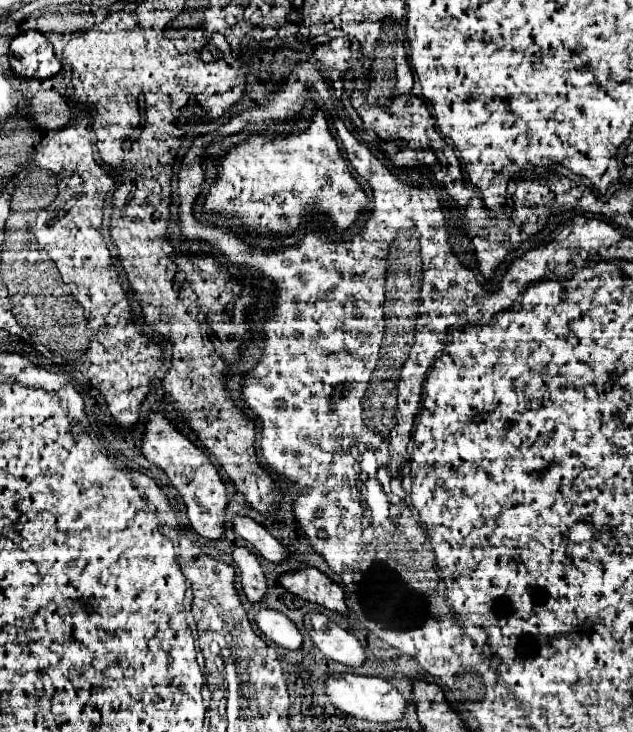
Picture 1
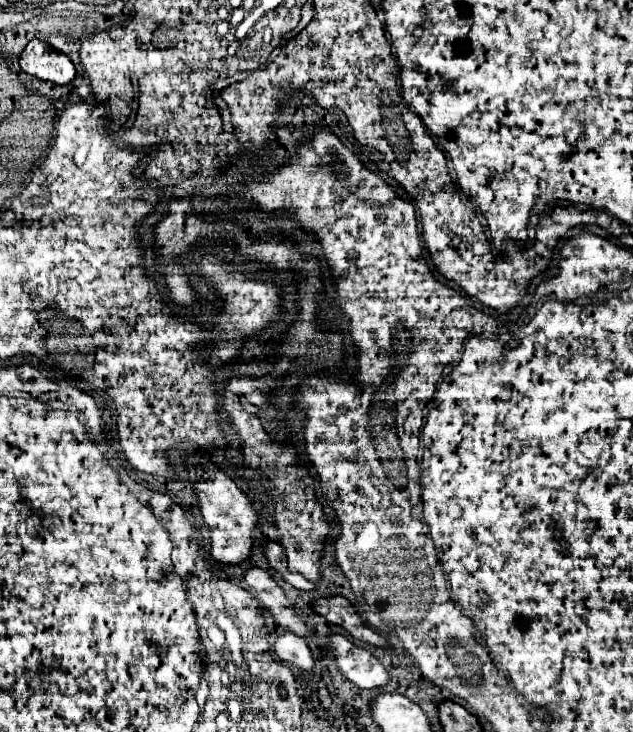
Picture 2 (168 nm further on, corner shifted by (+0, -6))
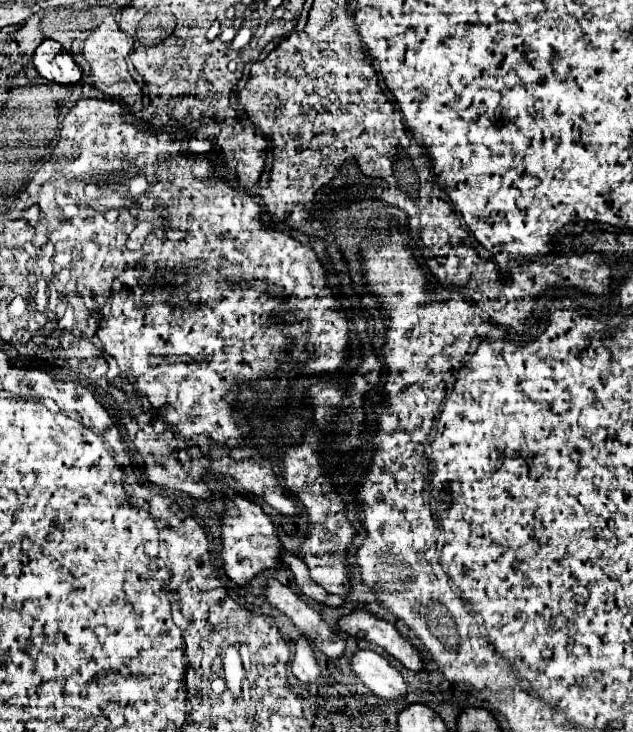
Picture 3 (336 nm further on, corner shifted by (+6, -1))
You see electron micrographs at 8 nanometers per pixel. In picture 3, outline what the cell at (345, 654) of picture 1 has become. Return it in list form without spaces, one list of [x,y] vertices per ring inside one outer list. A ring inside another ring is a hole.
[[[361,649],[351,655],[349,665],[351,665],[351,671],[357,675],[357,679],[361,679],[363,685],[369,687],[375,695],[383,699],[405,697],[407,685],[401,673],[383,655],[369,649]]]

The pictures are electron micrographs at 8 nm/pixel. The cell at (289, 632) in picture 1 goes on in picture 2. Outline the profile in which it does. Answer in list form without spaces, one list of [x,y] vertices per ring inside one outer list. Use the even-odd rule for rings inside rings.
[[[287,632],[283,636],[277,636],[275,640],[275,646],[273,646],[275,654],[279,660],[285,660],[301,670],[307,670],[311,672],[311,668],[315,666],[315,658],[305,642],[305,638],[293,634],[293,632]]]

